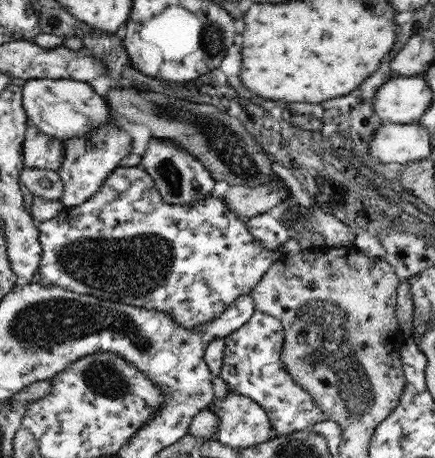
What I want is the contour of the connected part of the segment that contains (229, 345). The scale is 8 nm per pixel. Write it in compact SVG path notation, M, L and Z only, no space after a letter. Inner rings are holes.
M255 312L247 324L225 339L221 379L227 384L229 391L253 398L268 412L276 435L307 430L312 425L330 419L330 415L316 404L314 397L288 372L282 360L284 324L279 319Z

